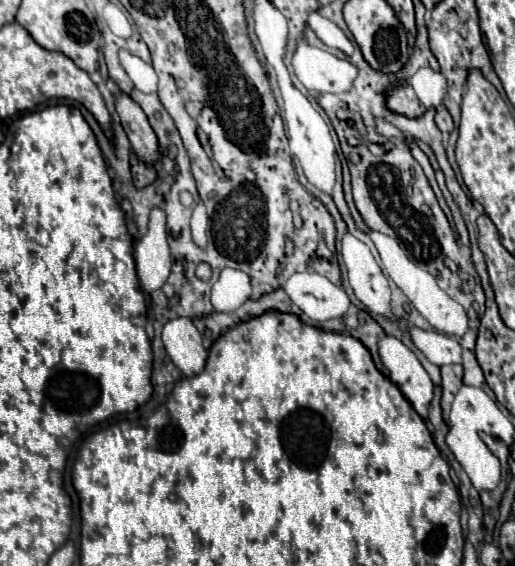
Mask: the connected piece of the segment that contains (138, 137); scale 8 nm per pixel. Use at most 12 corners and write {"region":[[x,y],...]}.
{"region":[[126,93],[114,109],[136,151],[158,163],[158,139],[136,101]]}

